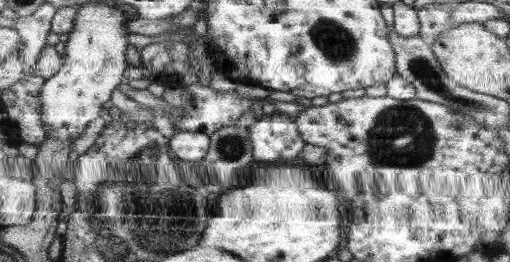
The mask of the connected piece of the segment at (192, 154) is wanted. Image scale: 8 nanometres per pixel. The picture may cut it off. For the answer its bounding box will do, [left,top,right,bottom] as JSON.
[171,131,211,163]

